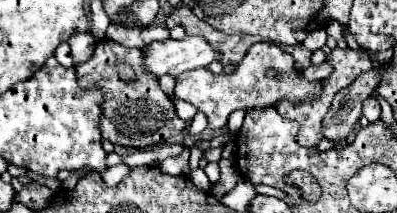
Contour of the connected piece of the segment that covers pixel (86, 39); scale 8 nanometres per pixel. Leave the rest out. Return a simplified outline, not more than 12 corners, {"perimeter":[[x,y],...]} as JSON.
{"perimeter":[[75,34],[67,40],[73,64],[89,60],[95,48],[93,34]]}

